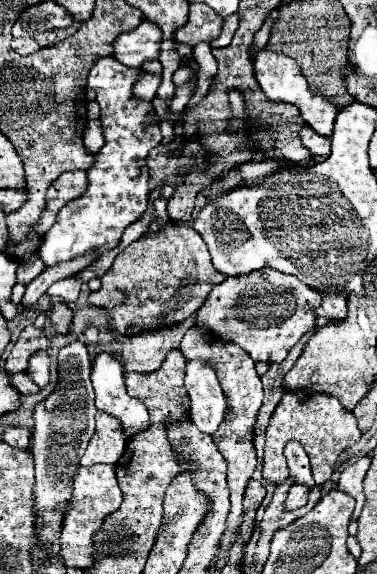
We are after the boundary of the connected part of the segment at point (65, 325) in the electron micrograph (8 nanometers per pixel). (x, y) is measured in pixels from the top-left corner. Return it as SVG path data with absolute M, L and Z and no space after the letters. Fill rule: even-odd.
M53 303L51 305L51 323L57 333L69 333L73 311L69 313L69 307L65 303Z

